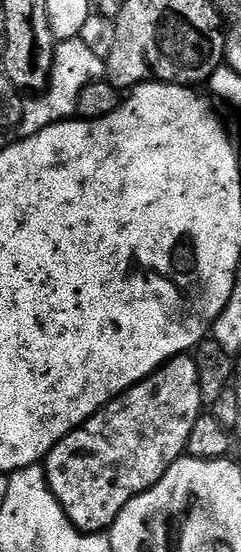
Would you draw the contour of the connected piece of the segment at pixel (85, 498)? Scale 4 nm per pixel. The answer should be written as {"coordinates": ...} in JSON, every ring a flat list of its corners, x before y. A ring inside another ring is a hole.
{"coordinates":[[185,355,183,357,175,357,167,361,161,369,157,369,144,381,139,381,134,387,130,387,125,393,118,397,112,398,108,404,104,405,94,414,89,421,83,421,76,429,71,429,64,438,48,452,48,456,44,458,42,464,44,466,44,474,48,476,48,489,58,499,58,503,64,509,64,514,72,521,72,526,81,529,84,533,104,533,111,530,112,524,118,519,118,515,122,511,122,507,126,507,126,503,130,503,130,499,134,499,138,495,142,495,150,487,154,487,162,479,162,475,166,475,166,471,171,465,185,456,188,440,190,439,190,431,194,431,194,423,198,423,200,414,205,408,202,399,202,391,198,387,198,367,196,366,195,356]]}

